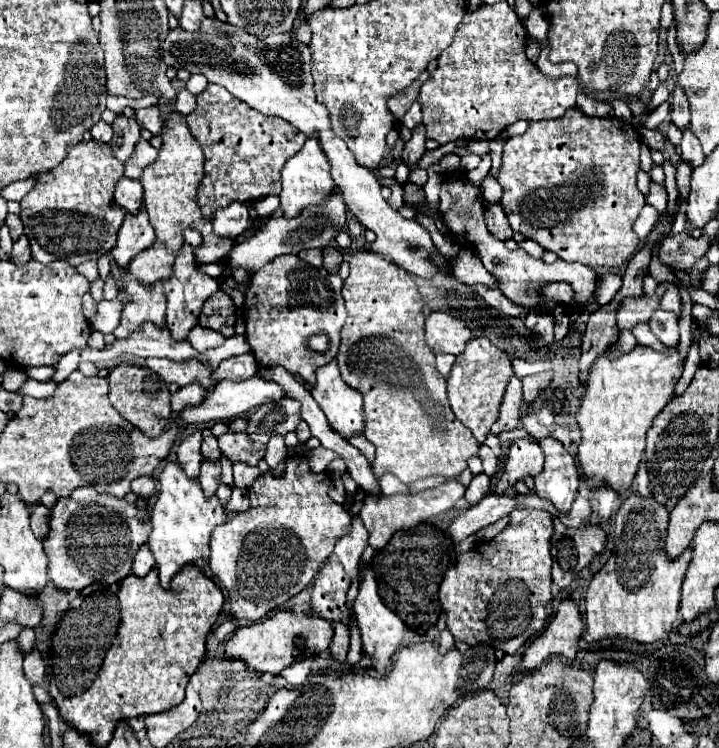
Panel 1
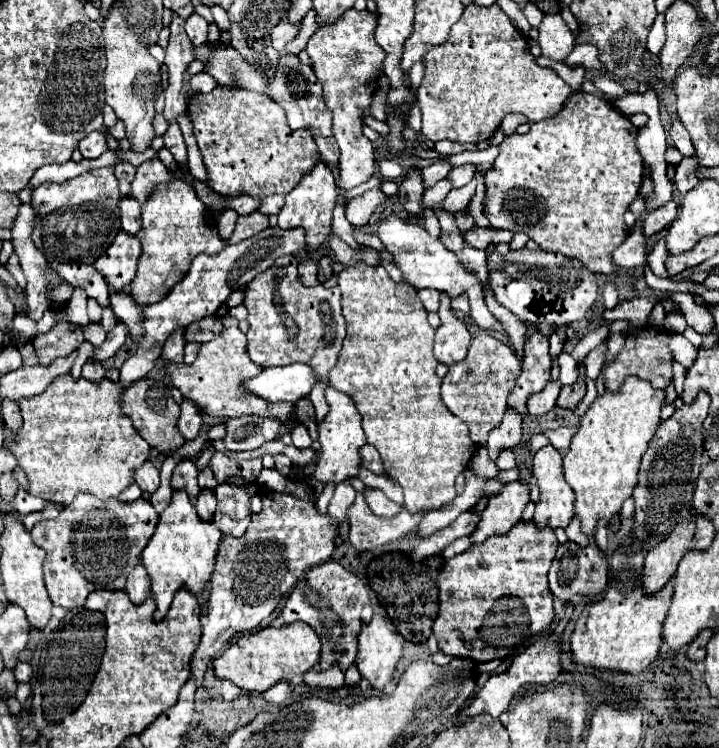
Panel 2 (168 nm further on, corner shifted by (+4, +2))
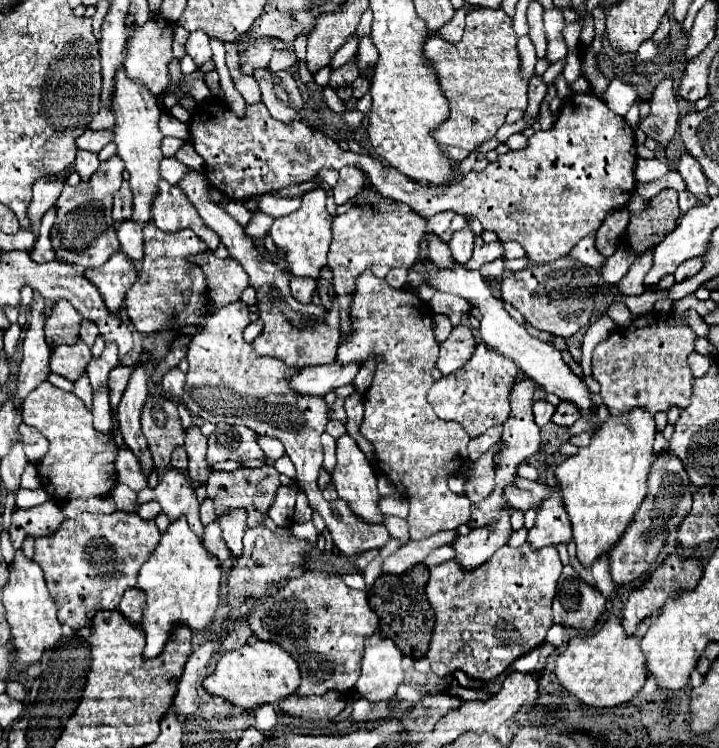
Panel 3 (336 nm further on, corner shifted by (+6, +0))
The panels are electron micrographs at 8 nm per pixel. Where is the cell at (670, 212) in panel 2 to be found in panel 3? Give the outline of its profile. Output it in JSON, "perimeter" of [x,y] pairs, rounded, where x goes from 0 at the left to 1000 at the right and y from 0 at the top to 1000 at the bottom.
{"perimeter":[[[907,334],[896,337],[893,342],[885,345],[885,350],[876,356],[873,366],[857,380],[857,385],[860,385],[862,393],[885,393],[887,396],[887,393],[896,390],[893,374],[898,369],[898,364],[904,361],[904,348],[907,348]]]}

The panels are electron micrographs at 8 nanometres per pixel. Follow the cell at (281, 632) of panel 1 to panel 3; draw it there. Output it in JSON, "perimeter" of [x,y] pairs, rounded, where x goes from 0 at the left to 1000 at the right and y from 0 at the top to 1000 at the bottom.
{"perimeter":[[[350,853],[345,861],[323,872],[314,872],[303,882],[298,901],[284,906],[281,917],[295,930],[306,930],[337,949],[350,949],[353,944],[381,941],[409,928],[414,920],[414,909],[417,909],[414,888],[401,872],[384,866],[384,861]]]}

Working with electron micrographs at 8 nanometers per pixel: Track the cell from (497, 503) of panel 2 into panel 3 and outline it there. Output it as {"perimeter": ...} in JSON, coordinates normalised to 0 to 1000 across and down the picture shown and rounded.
{"perimeter":[[[698,684],[693,698],[665,709],[654,709],[651,717],[631,722],[631,749],[637,749],[637,757],[645,765],[656,765],[659,759],[679,751],[693,733],[707,727],[709,714],[709,684]]]}

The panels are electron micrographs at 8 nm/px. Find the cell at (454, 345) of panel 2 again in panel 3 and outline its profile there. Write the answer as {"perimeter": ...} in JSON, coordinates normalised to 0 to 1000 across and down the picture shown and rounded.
{"perimeter":[[[634,436],[620,457],[612,460],[612,476],[609,476],[609,495],[615,503],[626,503],[634,495],[645,492],[645,487],[656,479],[662,465],[659,447],[648,436]]]}

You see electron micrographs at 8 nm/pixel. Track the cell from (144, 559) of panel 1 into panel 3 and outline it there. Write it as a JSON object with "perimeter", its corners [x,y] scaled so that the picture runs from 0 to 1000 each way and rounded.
{"perimeter":[[[184,786],[184,789],[175,791],[175,797],[170,799],[164,816],[167,816],[167,821],[170,821],[181,834],[192,834],[195,826],[197,826],[197,807],[203,807],[197,791],[192,791],[192,786]]]}

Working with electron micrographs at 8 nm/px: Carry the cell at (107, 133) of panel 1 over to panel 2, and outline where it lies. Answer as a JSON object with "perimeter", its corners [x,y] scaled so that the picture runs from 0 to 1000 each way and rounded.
{"perimeter":[[[128,176],[122,179],[120,184],[111,187],[111,203],[117,211],[136,211],[139,206],[145,206],[150,201],[150,193],[147,193],[147,184],[142,176]]]}

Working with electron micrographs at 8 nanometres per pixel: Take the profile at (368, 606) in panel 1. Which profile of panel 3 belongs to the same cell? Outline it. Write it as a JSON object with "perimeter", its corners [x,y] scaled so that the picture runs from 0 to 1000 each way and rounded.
{"perimeter":[[[520,848],[509,858],[503,880],[503,904],[495,914],[495,925],[512,939],[540,939],[551,930],[554,917],[562,912],[561,890],[572,890],[574,881],[562,877],[542,853]]]}

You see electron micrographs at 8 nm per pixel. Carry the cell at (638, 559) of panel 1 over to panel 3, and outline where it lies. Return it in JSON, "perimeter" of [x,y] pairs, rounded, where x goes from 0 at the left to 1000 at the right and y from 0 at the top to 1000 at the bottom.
{"perimeter":[[[860,794],[846,832],[840,832],[829,848],[821,848],[812,853],[796,853],[790,858],[787,869],[773,882],[773,893],[771,893],[773,909],[815,944],[854,947],[854,944],[871,941],[879,936],[879,930],[885,925],[893,922],[893,917],[898,912],[898,898],[893,893],[890,856],[896,853],[898,842],[904,840],[910,824],[904,824],[893,832],[893,840],[887,840],[885,850],[871,850],[868,840],[865,840],[862,816],[860,816],[865,799],[868,797]]]}

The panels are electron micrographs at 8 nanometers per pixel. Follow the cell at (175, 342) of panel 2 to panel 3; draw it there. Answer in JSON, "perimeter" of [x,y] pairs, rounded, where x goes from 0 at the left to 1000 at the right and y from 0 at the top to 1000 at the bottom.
{"perimeter":[[[239,492],[231,503],[228,503],[228,508],[225,508],[225,516],[228,516],[228,521],[231,524],[236,524],[239,529],[253,529],[253,521],[256,521],[256,511],[259,511],[259,500],[256,497],[250,497],[248,492]]]}

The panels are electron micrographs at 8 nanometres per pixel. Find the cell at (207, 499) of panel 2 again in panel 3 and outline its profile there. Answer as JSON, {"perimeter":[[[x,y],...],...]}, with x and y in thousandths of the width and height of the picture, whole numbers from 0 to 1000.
{"perimeter":[[[295,698],[289,703],[284,703],[284,733],[303,746],[306,757],[314,759],[317,757],[317,749],[320,749],[320,735],[309,719],[309,709],[303,703],[303,698]]]}

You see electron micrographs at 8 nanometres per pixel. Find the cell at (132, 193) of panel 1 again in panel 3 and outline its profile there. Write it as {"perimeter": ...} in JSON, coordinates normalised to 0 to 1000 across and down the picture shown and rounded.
{"perimeter":[[[175,294],[164,305],[164,321],[167,334],[184,348],[195,350],[200,342],[200,321],[197,321],[197,299],[186,299],[184,294]]]}

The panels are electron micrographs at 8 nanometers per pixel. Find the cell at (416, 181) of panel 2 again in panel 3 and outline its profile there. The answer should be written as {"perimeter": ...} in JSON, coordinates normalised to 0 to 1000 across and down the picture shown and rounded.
{"perimeter":[[[601,316],[601,318],[598,318],[598,350],[606,353],[609,358],[634,356],[634,348],[629,345],[626,332],[623,332],[618,324],[612,324],[609,316]]]}

